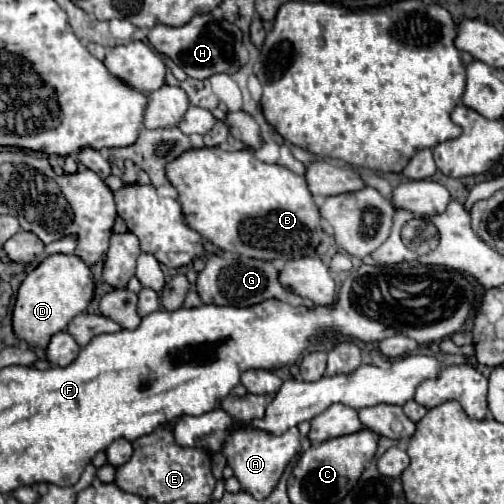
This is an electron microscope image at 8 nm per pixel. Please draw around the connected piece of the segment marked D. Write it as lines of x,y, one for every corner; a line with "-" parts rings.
51,254
35,270
31,270
19,286
13,330
31,348
45,348
53,334
67,328
67,324
81,314
93,298
93,274
89,266
75,254

